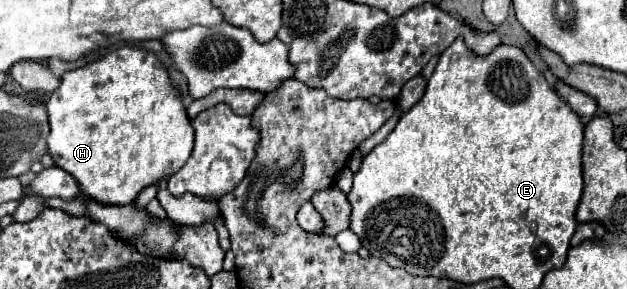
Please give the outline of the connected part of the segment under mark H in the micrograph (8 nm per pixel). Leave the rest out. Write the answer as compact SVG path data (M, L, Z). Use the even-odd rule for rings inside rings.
M139 46L117 48L82 69L66 71L60 87L48 95L46 109L50 119L50 135L46 145L52 161L78 181L86 199L100 205L132 203L144 187L176 173L192 153L194 129L180 95L170 85L170 77L156 55Z

